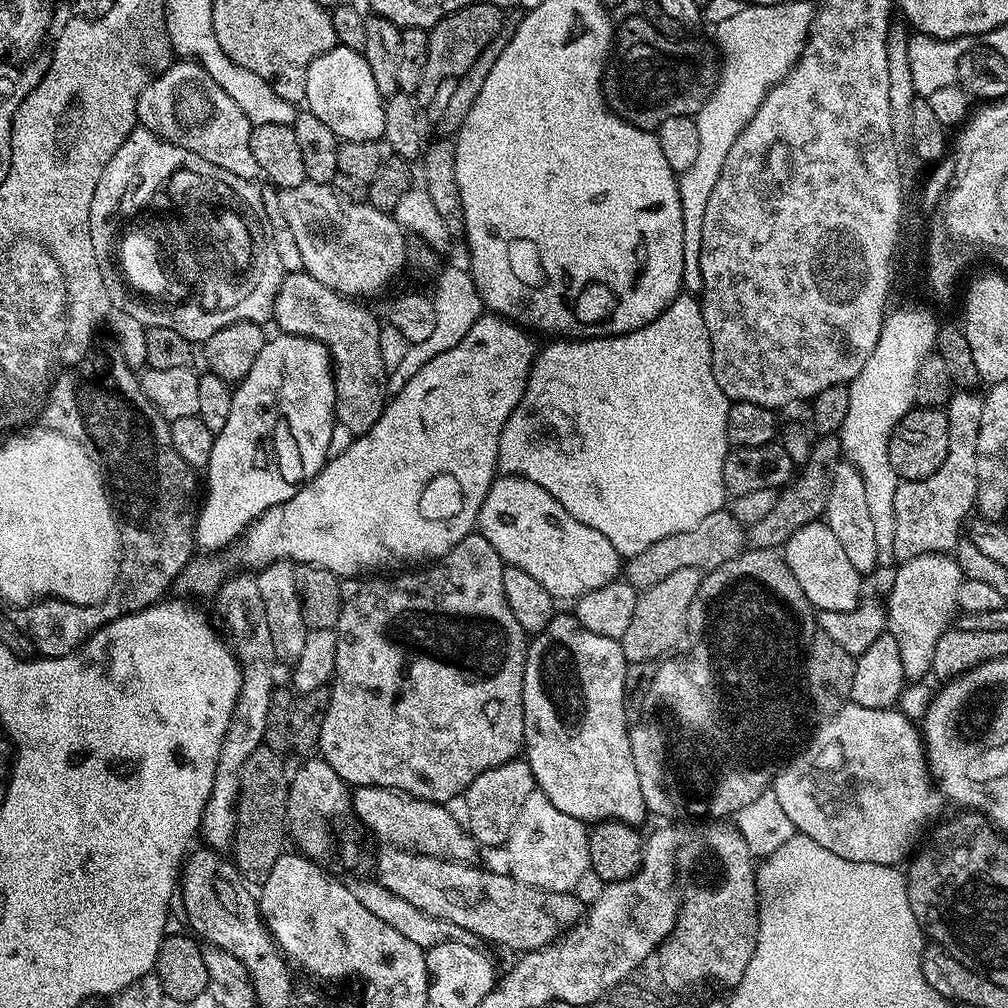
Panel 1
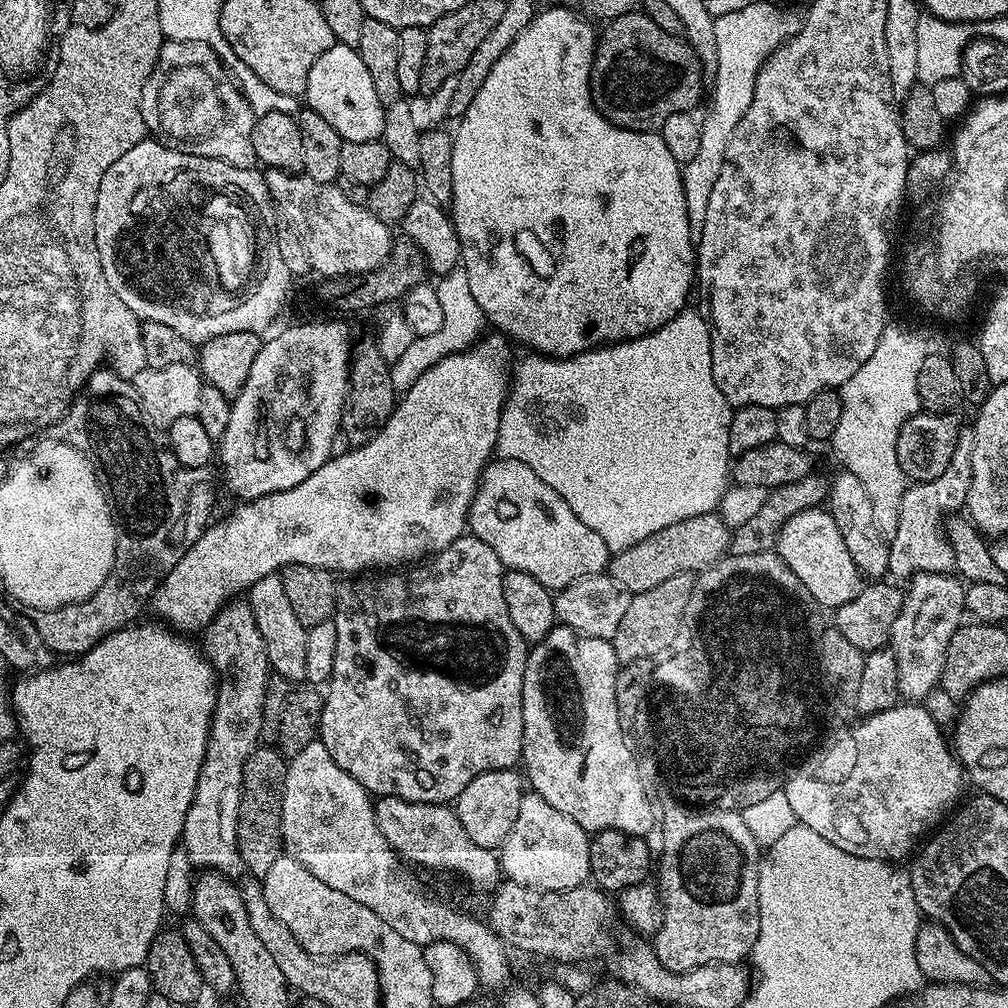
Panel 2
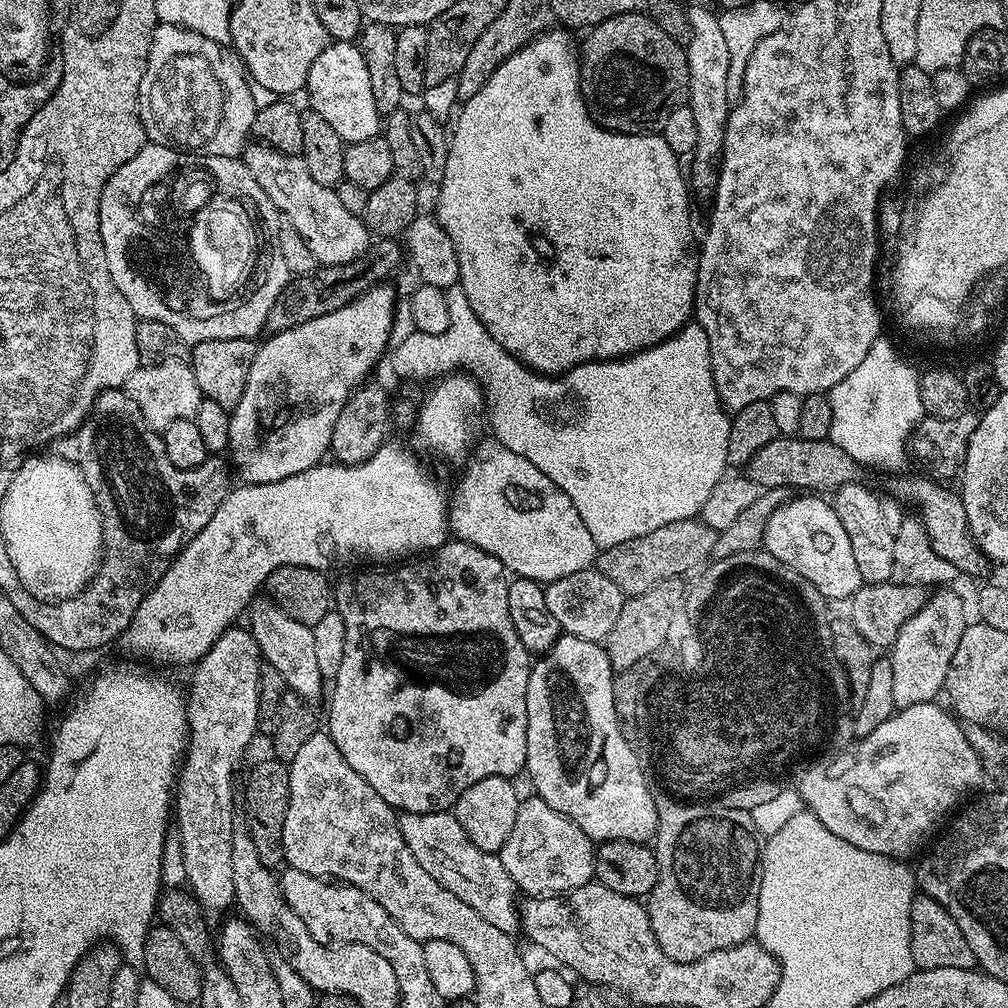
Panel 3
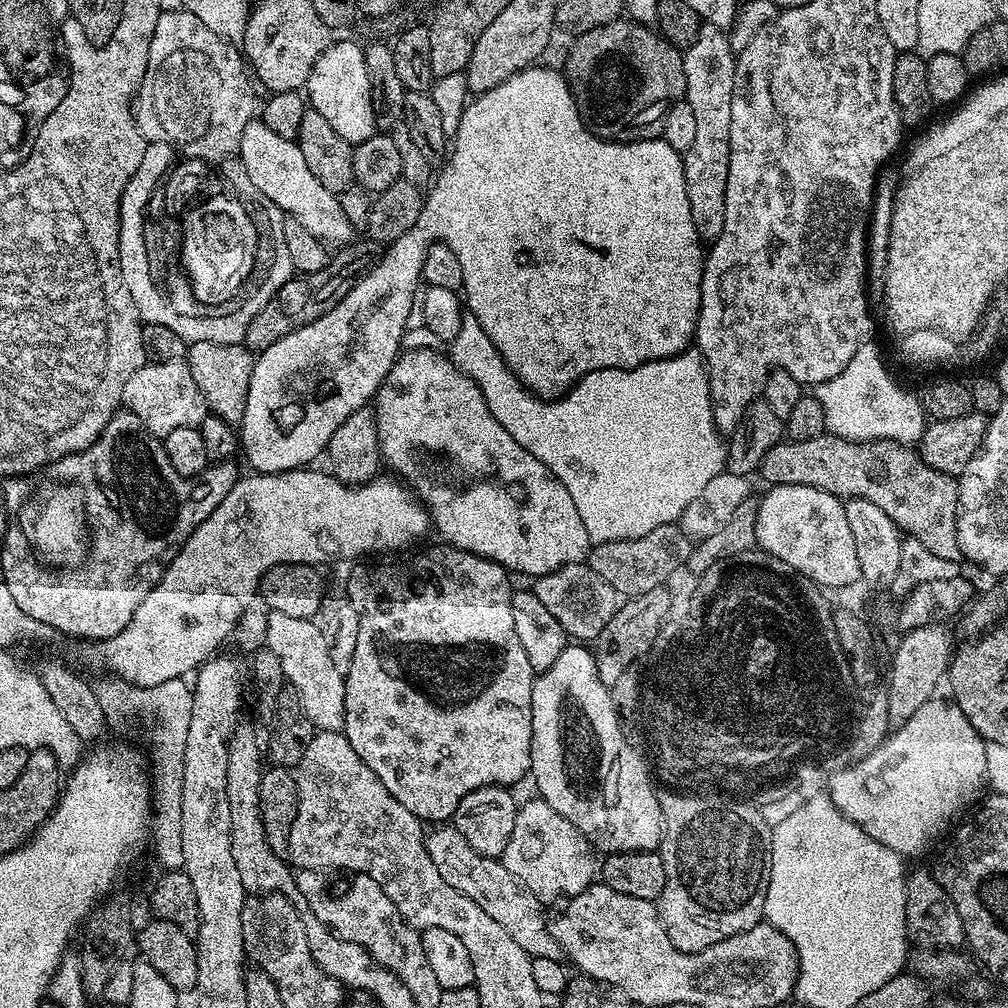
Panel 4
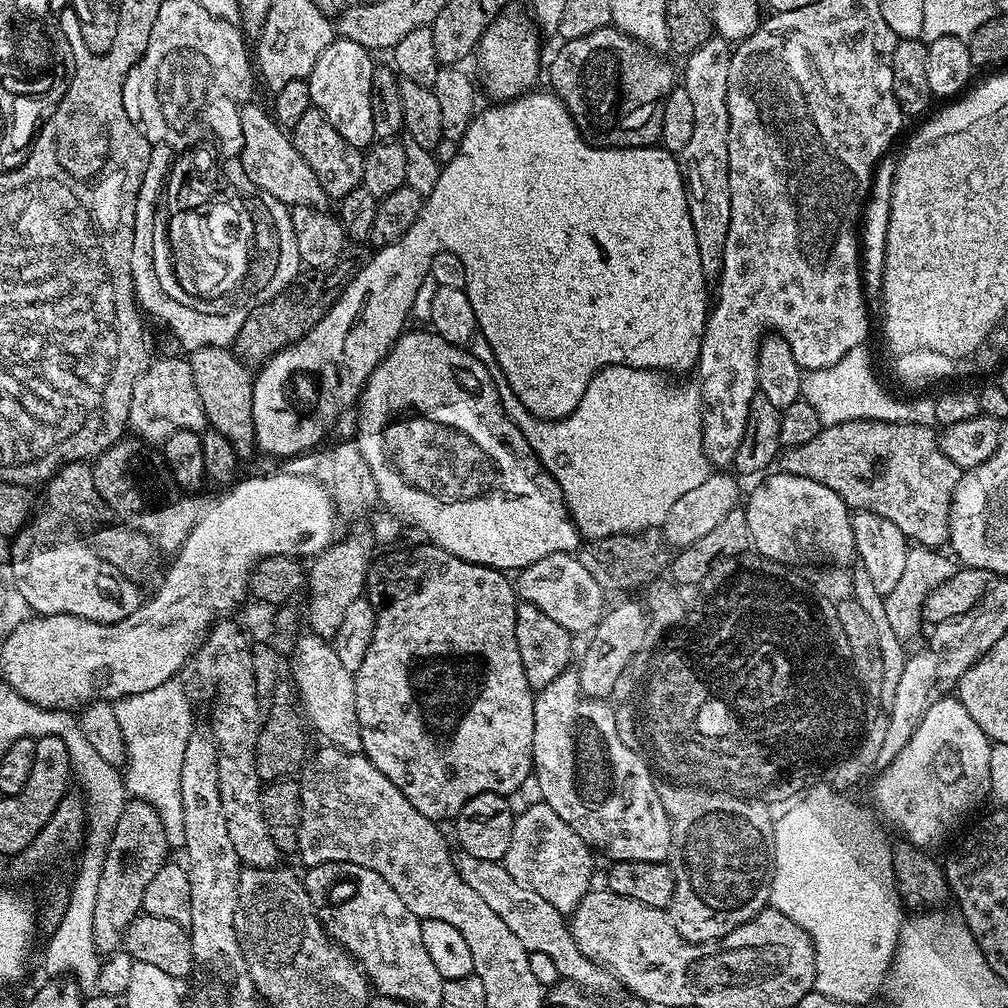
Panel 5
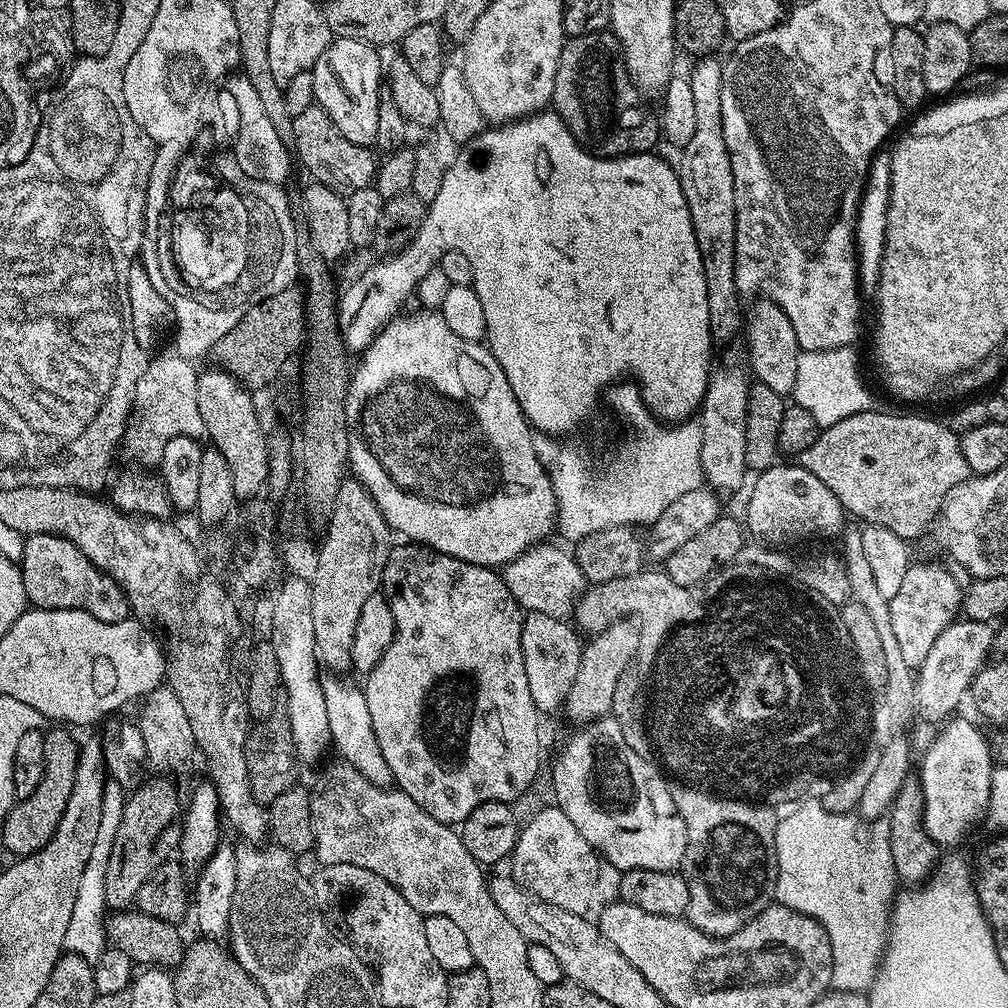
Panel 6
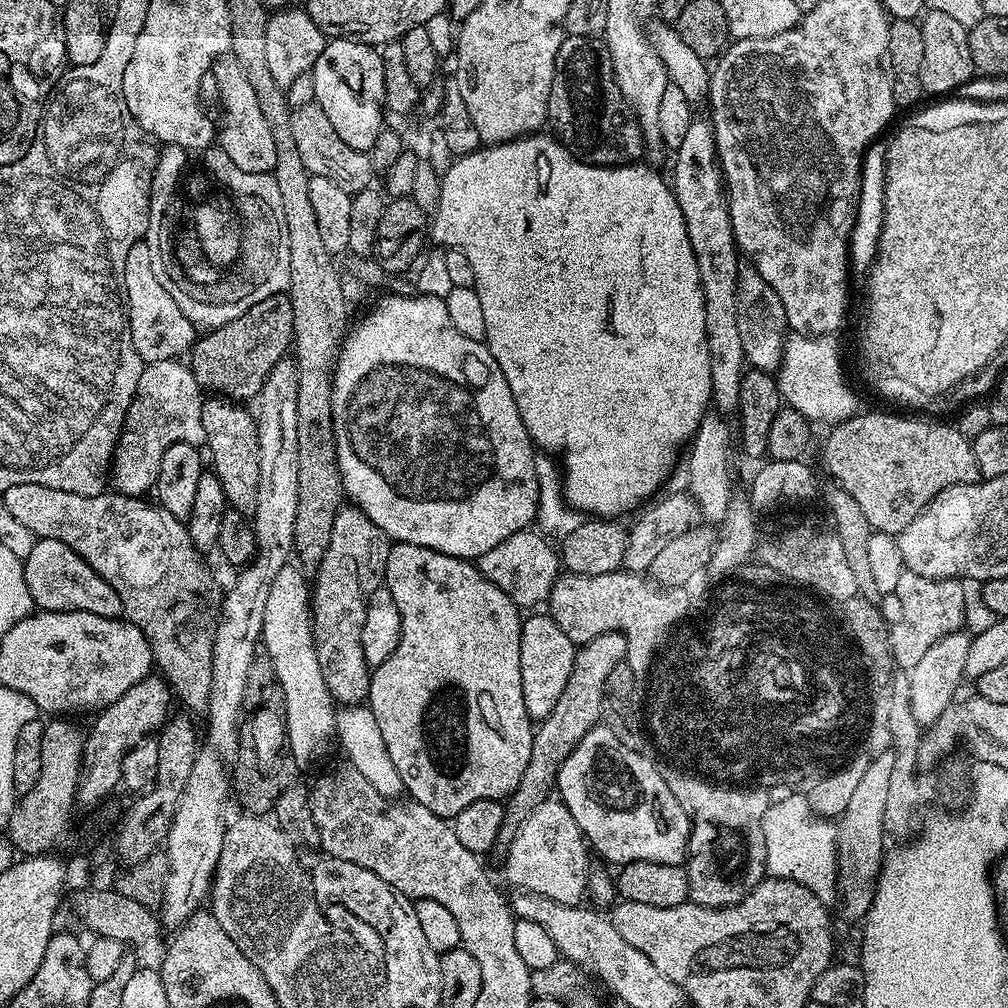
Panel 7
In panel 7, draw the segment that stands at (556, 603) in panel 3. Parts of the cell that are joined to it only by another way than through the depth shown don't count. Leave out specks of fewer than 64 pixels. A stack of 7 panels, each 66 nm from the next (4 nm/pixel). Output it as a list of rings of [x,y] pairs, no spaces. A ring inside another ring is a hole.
[[[532,530],[515,532],[510,538],[498,542],[494,550],[486,550],[486,554],[478,558],[478,567],[482,575],[490,582],[494,582],[498,590],[505,592],[524,610],[534,607],[535,604],[543,605],[552,593],[557,576],[562,572],[562,561],[557,549],[553,545],[551,548],[548,545],[551,543],[543,535],[533,532]]]

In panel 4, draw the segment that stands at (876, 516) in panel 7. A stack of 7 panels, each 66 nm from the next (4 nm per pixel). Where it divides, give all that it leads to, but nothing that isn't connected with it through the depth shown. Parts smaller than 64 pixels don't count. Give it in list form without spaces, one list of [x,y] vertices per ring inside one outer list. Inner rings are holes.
[[[825,434],[818,438],[805,440],[788,440],[775,444],[762,458],[758,476],[769,480],[769,485],[789,484],[790,486],[814,486],[818,490],[826,490],[826,494],[834,494],[844,500],[866,498],[866,502],[874,502],[881,510],[886,510],[886,518],[895,522],[901,533],[915,538],[935,554],[937,558],[959,561],[961,559],[956,533],[956,519],[960,513],[960,486],[957,477],[947,476],[934,470],[924,461],[919,451],[912,452],[907,443],[895,440],[870,440],[857,442],[841,436]]]

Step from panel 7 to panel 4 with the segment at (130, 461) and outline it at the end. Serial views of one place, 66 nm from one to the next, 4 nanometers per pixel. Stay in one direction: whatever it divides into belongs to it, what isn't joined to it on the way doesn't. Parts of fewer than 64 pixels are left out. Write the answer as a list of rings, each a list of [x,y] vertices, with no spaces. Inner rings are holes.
[[[184,360],[157,364],[145,362],[138,370],[134,370],[134,374],[130,374],[130,382],[126,382],[122,400],[127,411],[138,417],[150,435],[161,438],[170,434],[170,430],[178,430],[178,426],[199,428],[201,422],[210,415],[202,390],[198,390],[198,385],[190,375],[190,366]]]

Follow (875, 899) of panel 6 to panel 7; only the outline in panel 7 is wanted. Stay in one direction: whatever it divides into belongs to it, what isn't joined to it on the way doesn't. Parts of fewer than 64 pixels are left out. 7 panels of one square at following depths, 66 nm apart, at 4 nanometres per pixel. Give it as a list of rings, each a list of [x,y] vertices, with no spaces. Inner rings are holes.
[[[807,796],[788,798],[770,806],[770,810],[766,810],[764,815],[762,834],[766,834],[766,866],[769,877],[798,880],[801,884],[805,884],[811,892],[815,892],[821,900],[831,901],[831,896],[833,899],[838,867],[838,828],[831,819],[821,818],[813,812]]]

